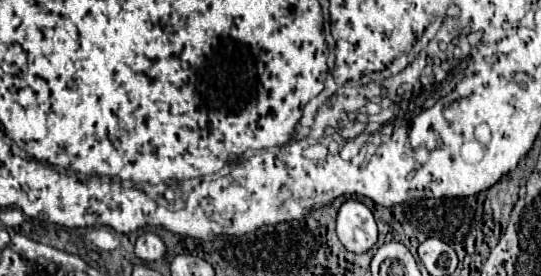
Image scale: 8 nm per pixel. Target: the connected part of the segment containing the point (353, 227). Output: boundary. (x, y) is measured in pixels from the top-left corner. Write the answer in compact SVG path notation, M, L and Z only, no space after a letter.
M345 200L337 212L337 236L349 252L367 252L377 242L373 212L359 200Z

